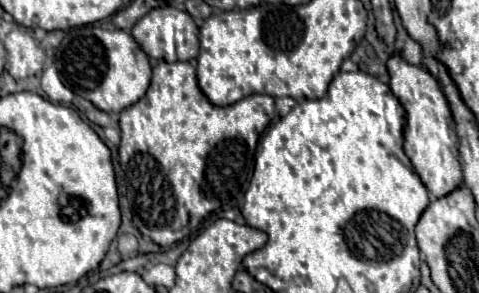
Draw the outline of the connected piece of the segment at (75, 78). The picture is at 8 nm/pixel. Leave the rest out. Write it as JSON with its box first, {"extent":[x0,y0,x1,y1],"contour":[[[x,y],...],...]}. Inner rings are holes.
{"extent":[55,25,151,113],"contour":[[[87,25],[67,31],[55,53],[55,67],[67,89],[91,101],[105,113],[121,113],[123,109],[135,105],[145,95],[151,81],[147,55],[135,43],[135,39],[121,29],[107,31]]]}

